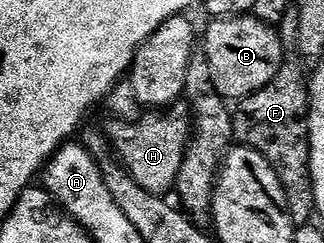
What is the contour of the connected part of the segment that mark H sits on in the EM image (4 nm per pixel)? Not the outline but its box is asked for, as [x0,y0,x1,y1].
[105,101,193,196]

